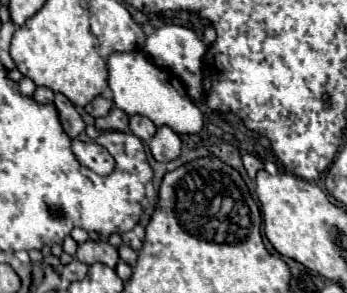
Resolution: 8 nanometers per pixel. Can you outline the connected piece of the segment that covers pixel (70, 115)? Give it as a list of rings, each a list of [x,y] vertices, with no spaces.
[[[56,94],[54,104],[56,104],[58,112],[60,112],[62,126],[66,128],[66,134],[70,138],[76,138],[80,132],[84,132],[84,120],[80,118],[80,114],[74,108],[74,104],[64,94]]]

